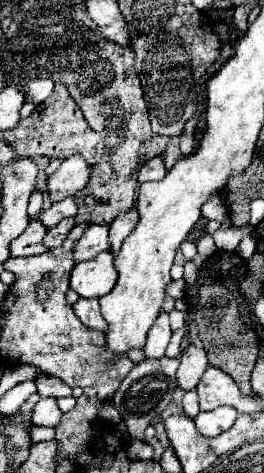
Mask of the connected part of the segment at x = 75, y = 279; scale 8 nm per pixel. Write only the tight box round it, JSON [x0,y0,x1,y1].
[71,252,117,298]

